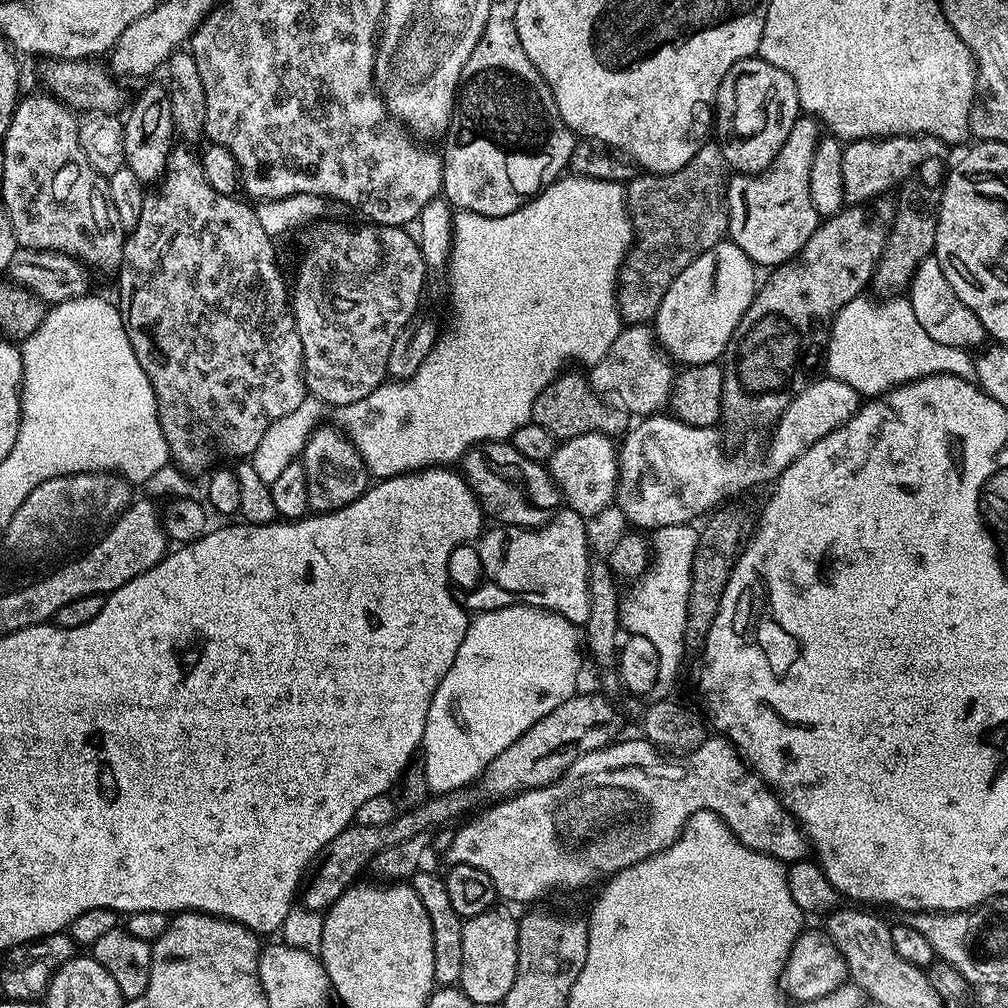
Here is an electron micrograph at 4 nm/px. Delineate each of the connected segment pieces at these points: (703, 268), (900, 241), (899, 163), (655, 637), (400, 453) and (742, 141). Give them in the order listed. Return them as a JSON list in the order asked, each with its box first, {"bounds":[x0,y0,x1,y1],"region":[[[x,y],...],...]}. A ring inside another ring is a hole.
[{"bounds":[654,238,757,366],"region":[[[725,238],[710,246],[710,250],[694,258],[694,262],[670,282],[670,290],[666,290],[656,311],[654,339],[657,345],[680,366],[719,361],[738,322],[742,322],[742,314],[746,314],[756,296],[756,272],[757,265],[731,239]]]},{"bounds":[870,182,937,298],"region":[[[912,182],[905,183],[899,192],[900,201],[897,199],[894,204],[892,228],[888,232],[880,259],[876,261],[876,270],[872,273],[870,288],[880,298],[899,297],[909,287],[919,264],[936,250],[937,193],[932,193],[928,188],[915,188]]]},{"bounds":[842,136,946,206],"region":[[[890,136],[871,140],[853,140],[842,154],[842,182],[845,201],[860,206],[888,194],[892,187],[903,185],[915,168],[927,160],[936,160],[946,152],[946,145],[933,136]]]},{"bounds":[620,524,699,700],"region":[[[692,524],[662,526],[650,536],[650,559],[638,576],[636,585],[623,593],[620,602],[620,627],[628,636],[648,639],[658,649],[658,682],[650,693],[652,700],[666,700],[673,695],[672,683],[680,672],[680,659],[686,653],[684,631],[690,598],[690,578],[699,531]]]},{"bounds":[350,174,634,478],"region":[[[575,174],[565,175],[541,190],[527,204],[505,216],[483,216],[473,212],[457,211],[452,218],[452,245],[446,259],[448,268],[448,296],[452,299],[452,317],[446,327],[439,333],[433,349],[425,361],[418,366],[412,377],[393,379],[375,388],[366,398],[350,406],[352,412],[352,432],[350,439],[364,461],[369,473],[376,478],[402,476],[405,472],[419,472],[426,468],[452,466],[463,457],[473,444],[482,444],[486,440],[507,441],[517,429],[529,423],[532,418],[532,404],[569,366],[597,364],[614,346],[622,327],[620,311],[616,306],[616,278],[619,275],[620,263],[631,247],[634,239],[632,218],[628,214],[626,188],[615,180],[599,180]]]},{"bounds":[714,58,801,174],"region":[[[759,58],[734,62],[718,86],[714,105],[714,136],[729,169],[736,174],[759,174],[771,168],[801,112],[790,74]]]}]

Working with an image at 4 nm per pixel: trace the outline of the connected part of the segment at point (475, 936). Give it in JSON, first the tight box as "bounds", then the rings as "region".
{"bounds":[459,910,518,1005],"region":[[[493,910],[464,920],[462,930],[462,974],[459,989],[472,999],[473,1005],[499,1005],[514,986],[518,962],[518,920],[508,912]]]}

